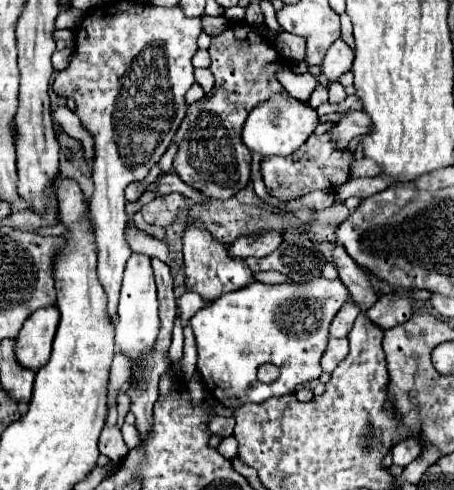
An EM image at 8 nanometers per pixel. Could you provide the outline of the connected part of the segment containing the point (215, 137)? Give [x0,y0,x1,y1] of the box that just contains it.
[174,23,286,199]

